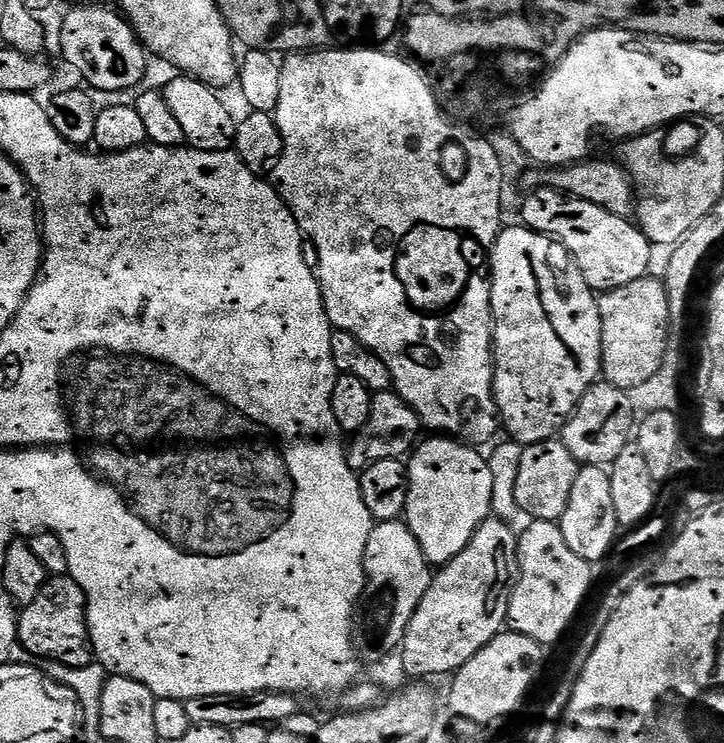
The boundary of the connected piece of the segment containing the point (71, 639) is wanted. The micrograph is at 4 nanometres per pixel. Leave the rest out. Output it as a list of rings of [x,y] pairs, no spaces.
[[[51,576],[34,601],[25,605],[17,617],[19,640],[28,653],[52,659],[71,668],[84,668],[95,661],[88,630],[85,594],[71,576]]]

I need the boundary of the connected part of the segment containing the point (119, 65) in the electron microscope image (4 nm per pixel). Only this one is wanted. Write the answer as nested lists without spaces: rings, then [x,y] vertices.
[[[80,4],[70,9],[60,24],[60,52],[65,62],[85,80],[83,83],[89,89],[97,93],[124,92],[134,87],[143,78],[150,61],[149,53],[140,43],[132,25],[119,11],[109,8]]]

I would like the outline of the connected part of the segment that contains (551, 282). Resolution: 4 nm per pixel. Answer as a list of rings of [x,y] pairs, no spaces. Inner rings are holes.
[[[523,226],[516,228],[501,227],[500,233],[492,244],[490,253],[490,302],[492,303],[492,395],[496,402],[499,423],[508,431],[507,435],[517,444],[537,444],[543,440],[551,440],[563,429],[572,411],[578,406],[580,399],[590,390],[592,385],[601,379],[602,369],[602,314],[597,293],[582,278],[582,270],[572,261],[571,254],[565,250],[559,240],[545,236]]]

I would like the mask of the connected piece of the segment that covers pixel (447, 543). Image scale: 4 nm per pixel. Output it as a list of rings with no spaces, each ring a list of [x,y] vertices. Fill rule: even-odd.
[[[432,434],[429,437],[429,440],[421,439],[411,449],[406,460],[408,493],[403,519],[414,534],[414,538],[418,538],[418,546],[422,546],[428,563],[433,566],[443,566],[466,548],[481,522],[489,519],[494,508],[492,503],[494,474],[490,474],[488,456],[480,453],[479,447],[443,434]]]

